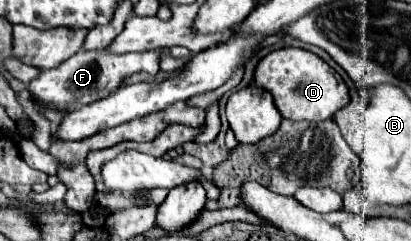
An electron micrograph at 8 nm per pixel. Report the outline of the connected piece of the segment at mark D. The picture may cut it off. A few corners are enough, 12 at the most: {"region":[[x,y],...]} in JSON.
{"region":[[282,47],[256,65],[254,85],[280,115],[326,121],[350,101],[322,57]]}

